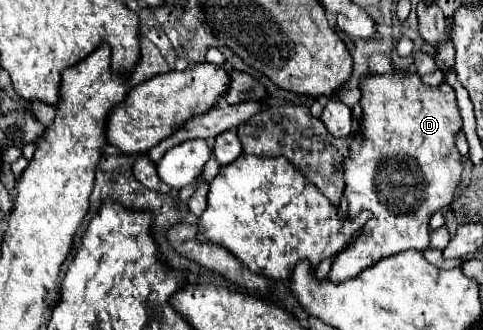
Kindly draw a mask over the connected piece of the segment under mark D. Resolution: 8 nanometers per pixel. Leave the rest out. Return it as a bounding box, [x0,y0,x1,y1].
[327,71,463,283]

